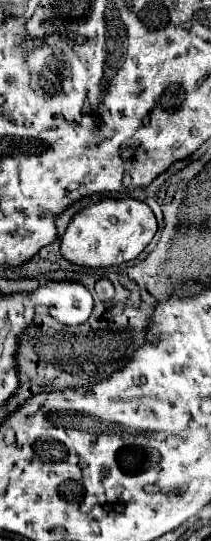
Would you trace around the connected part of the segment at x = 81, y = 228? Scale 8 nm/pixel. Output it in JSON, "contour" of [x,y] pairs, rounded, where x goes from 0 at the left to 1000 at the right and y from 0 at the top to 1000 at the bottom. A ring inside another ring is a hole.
{"contour":[[[488,368],[346,401],[289,442],[289,471],[327,486],[412,497],[555,494],[659,475],[659,468],[706,453],[735,431],[744,405],[678,372]]]}

